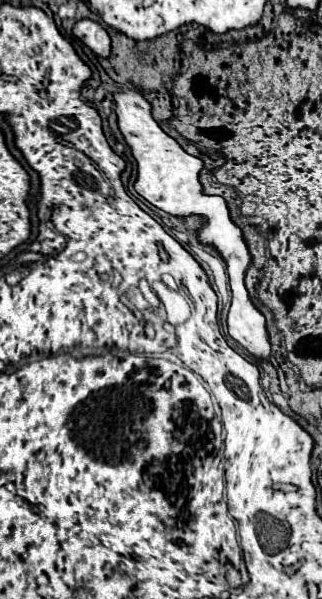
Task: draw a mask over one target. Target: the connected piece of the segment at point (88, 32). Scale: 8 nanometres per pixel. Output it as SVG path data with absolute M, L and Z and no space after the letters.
M81 19L73 27L73 35L77 39L81 39L95 55L109 57L109 53L111 53L111 39L109 39L107 31L99 23L95 23L91 19Z

